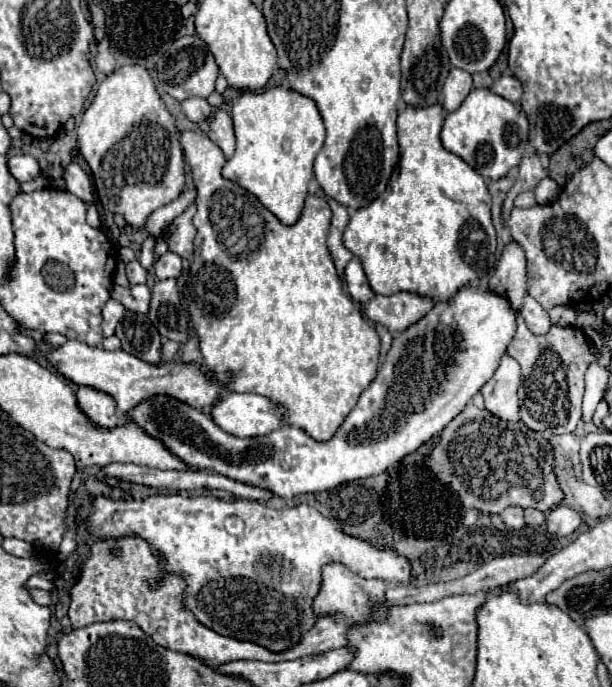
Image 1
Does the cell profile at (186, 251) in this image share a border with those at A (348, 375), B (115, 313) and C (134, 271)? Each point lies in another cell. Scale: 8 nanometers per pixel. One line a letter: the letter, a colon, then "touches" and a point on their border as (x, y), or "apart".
A: touches (194, 242)
B: apart
C: apart

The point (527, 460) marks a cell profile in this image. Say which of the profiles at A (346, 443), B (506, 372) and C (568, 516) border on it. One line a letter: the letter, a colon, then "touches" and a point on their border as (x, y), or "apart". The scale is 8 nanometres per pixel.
A: touches (453, 418)
B: touches (500, 417)
C: touches (554, 507)

